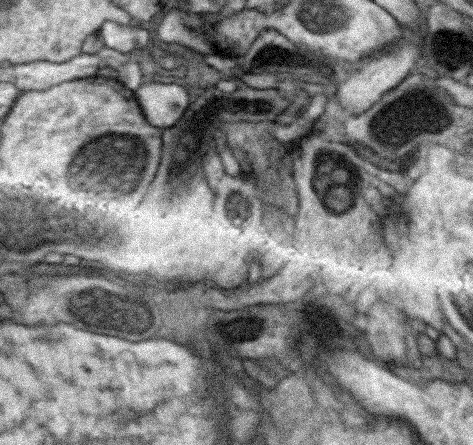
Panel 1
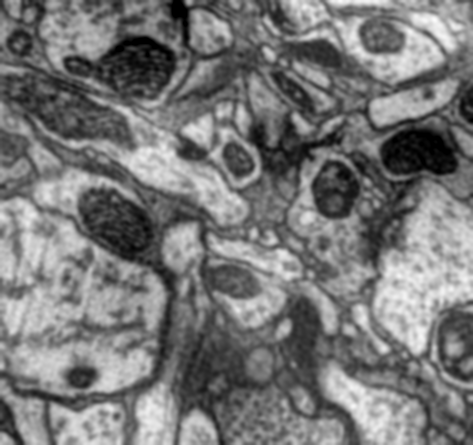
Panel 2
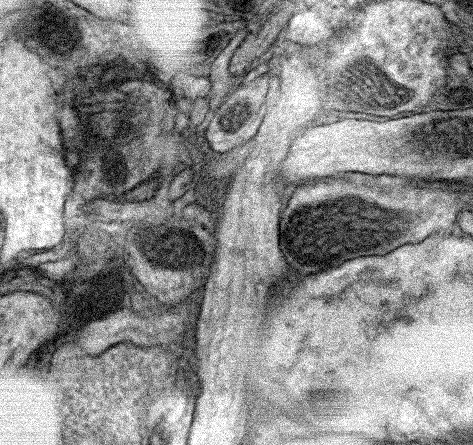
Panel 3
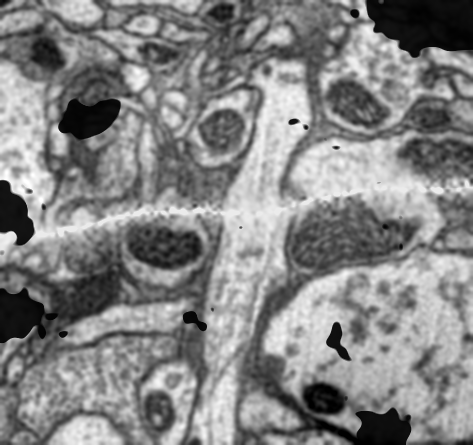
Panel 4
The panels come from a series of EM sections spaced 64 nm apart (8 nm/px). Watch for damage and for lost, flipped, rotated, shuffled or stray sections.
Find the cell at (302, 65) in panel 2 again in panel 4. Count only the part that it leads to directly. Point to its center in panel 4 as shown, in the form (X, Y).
(144, 25)

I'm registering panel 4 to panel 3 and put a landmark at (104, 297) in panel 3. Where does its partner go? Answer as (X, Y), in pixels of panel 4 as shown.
(98, 295)

